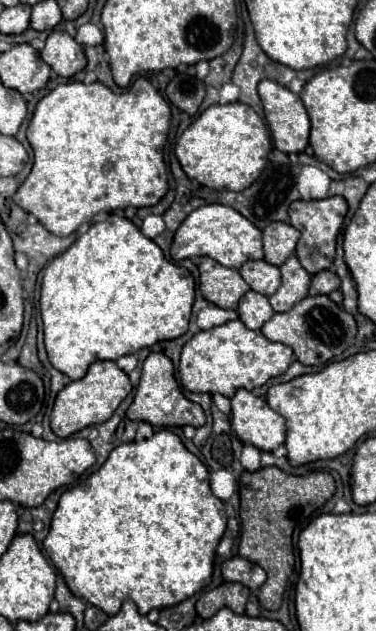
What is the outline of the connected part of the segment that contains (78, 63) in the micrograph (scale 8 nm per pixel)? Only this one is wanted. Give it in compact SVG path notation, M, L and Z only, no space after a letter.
M52 31L46 39L46 47L40 51L40 57L60 77L74 77L86 67L84 49L66 31Z

